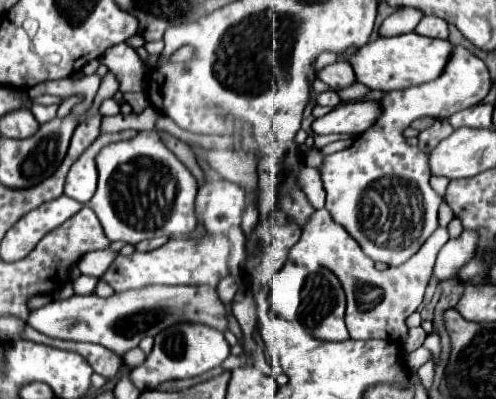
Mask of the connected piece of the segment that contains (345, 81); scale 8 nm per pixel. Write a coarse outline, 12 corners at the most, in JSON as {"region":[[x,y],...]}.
{"region":[[337,60],[317,72],[331,88],[355,82],[347,60]]}

